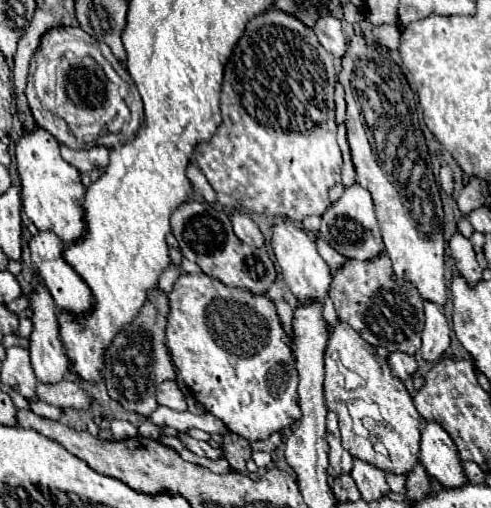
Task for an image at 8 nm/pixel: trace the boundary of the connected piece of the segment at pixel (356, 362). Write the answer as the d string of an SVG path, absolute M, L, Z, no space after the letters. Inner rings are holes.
M338 322L328 340L324 364L326 406L338 414L342 446L354 458L360 458L384 472L410 474L418 462L422 419L404 384L392 376L386 358L382 358L376 348L360 338L360 334L346 322ZM350 374L358 374L360 382L350 384Z

